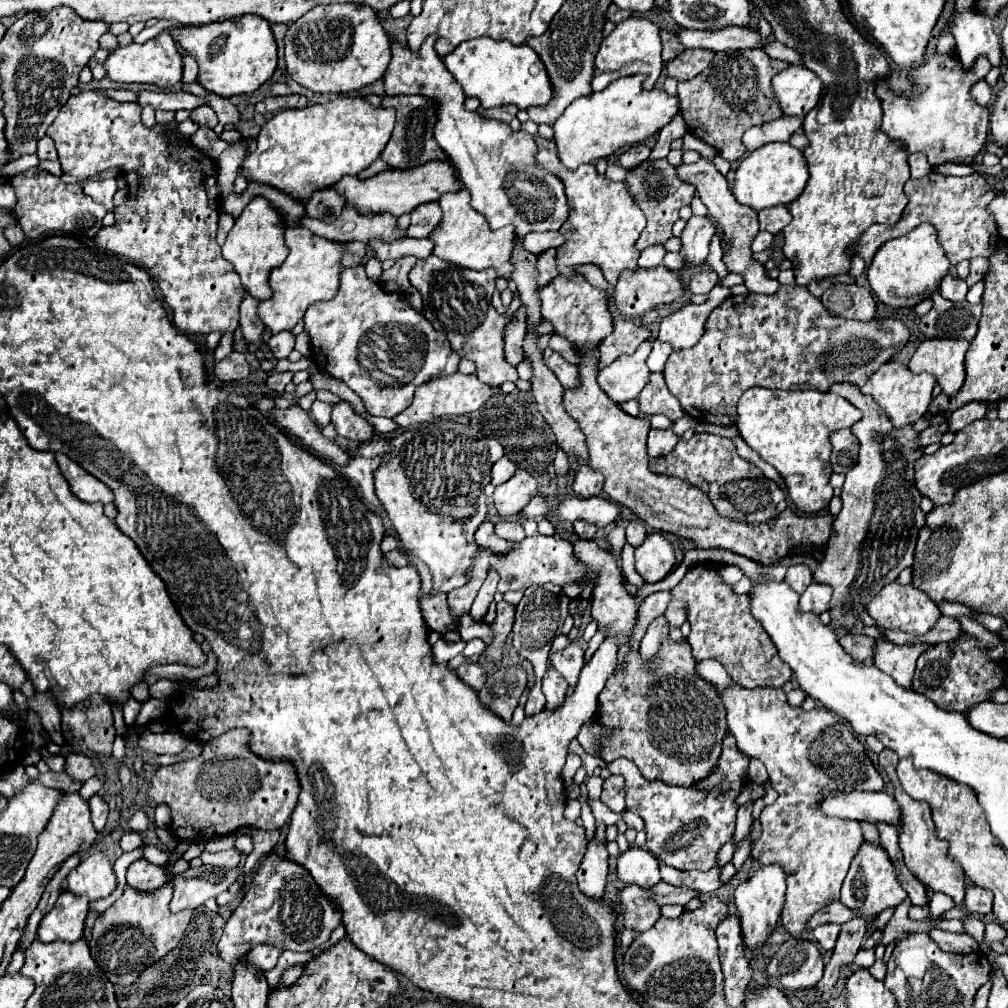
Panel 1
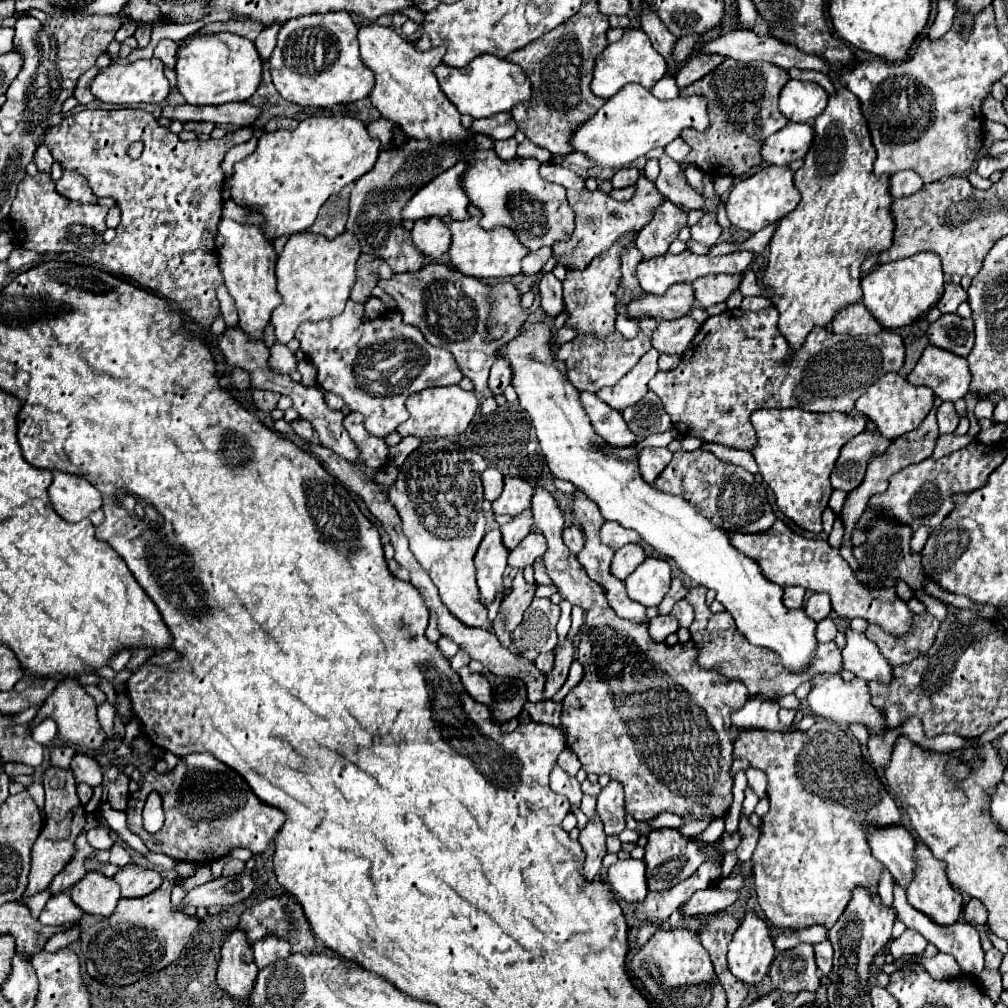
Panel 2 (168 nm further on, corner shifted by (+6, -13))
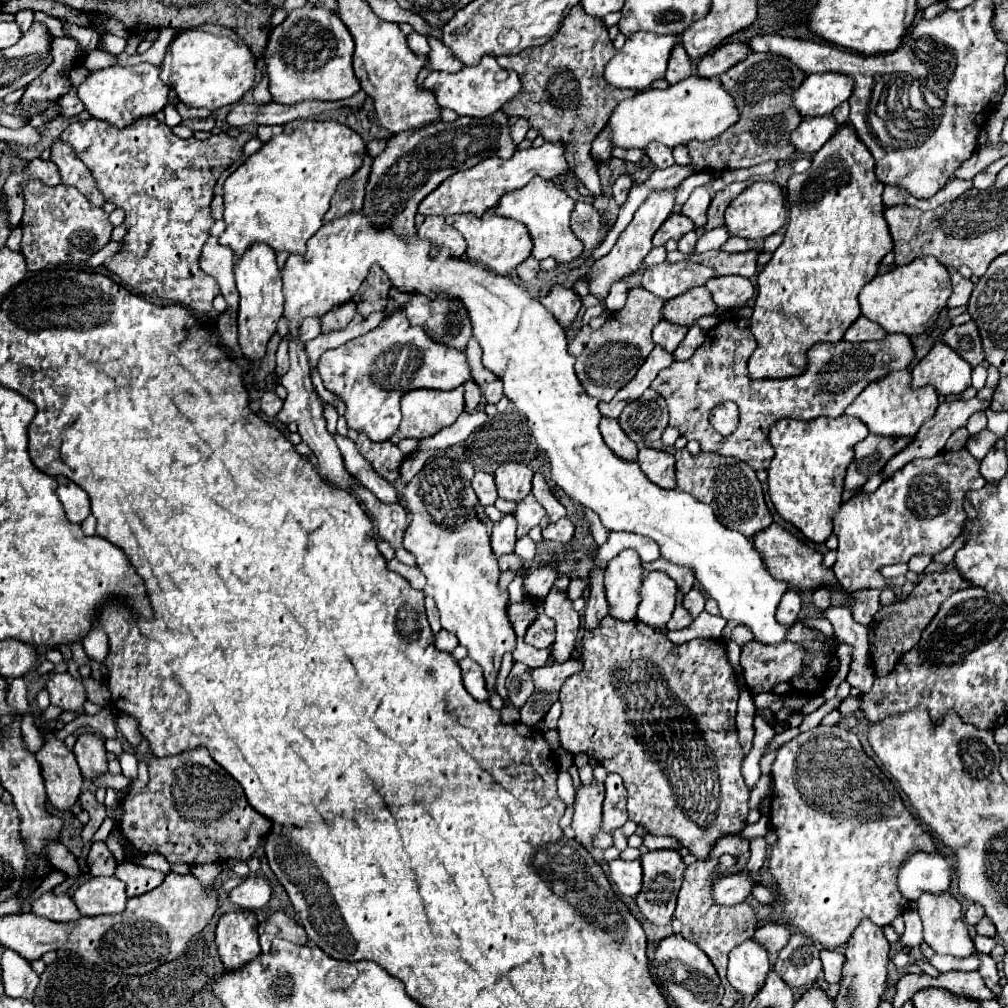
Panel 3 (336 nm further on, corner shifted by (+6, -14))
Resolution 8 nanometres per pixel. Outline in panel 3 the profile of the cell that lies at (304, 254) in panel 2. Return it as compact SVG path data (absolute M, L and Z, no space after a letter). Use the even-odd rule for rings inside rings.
M360 212L324 224L306 242L306 252L290 254L282 268L286 296L284 318L288 324L300 324L310 316L320 318L332 308L346 304L374 262L382 266L402 292L416 290L426 296L442 292L460 298L470 312L474 338L484 350L484 366L504 382L504 396L526 416L536 444L550 460L554 484L570 498L594 510L608 530L648 536L658 542L662 558L694 570L702 590L718 602L720 616L748 626L756 642L786 642L792 626L780 624L776 610L788 586L768 574L762 558L754 552L752 540L722 526L710 506L686 492L652 484L640 470L636 458L624 460L614 456L600 438L598 400L582 392L574 372L574 356L568 354L566 334L540 300L532 300L530 294L508 276L498 276L480 264L454 258L446 248L432 258L430 248L430 242L418 238L404 242L388 230L376 230Z

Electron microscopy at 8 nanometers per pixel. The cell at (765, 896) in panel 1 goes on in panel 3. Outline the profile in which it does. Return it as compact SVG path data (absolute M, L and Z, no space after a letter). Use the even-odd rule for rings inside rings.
M754 938L744 940L730 952L728 982L744 996L752 998L764 984L770 972L770 956Z

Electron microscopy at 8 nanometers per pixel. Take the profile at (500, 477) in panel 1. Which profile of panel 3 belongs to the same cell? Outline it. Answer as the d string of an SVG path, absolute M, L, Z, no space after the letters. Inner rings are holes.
M476 472L472 478L472 488L474 488L480 504L494 504L496 502L496 484L494 484L492 474Z

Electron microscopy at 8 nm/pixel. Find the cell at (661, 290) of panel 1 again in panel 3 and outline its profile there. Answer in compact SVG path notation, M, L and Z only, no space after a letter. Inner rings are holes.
M704 286L690 288L690 292L684 292L682 296L676 296L674 300L666 300L662 308L662 318L680 326L692 326L696 318L714 314L718 308L712 302L710 292Z

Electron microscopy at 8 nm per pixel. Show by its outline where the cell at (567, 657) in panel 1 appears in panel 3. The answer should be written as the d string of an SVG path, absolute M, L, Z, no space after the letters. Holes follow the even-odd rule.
M518 638L516 642L516 648L514 648L514 662L522 662L530 668L536 668L536 666L546 666L548 660L550 660L550 650L544 648L544 650L538 650L534 646L528 646L522 638Z

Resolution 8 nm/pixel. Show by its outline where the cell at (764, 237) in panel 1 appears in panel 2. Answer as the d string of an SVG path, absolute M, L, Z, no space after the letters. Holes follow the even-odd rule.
M684 251L680 255L666 253L662 257L654 257L654 259L642 261L638 265L638 281L640 281L640 287L646 293L662 295L662 293L666 293L666 289L670 285L676 285L676 283L692 283L694 279L698 279L702 275L708 275L708 273L744 273L752 259L754 259L754 253L752 251L734 251L734 253L728 253L728 255L720 255L720 257L696 255L692 251Z

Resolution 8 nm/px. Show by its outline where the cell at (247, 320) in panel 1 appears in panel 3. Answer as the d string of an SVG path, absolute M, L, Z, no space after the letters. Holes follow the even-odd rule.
M210 236L202 252L202 270L206 270L220 286L220 292L230 308L238 308L238 290L232 276L234 252L228 246L222 246L218 238Z

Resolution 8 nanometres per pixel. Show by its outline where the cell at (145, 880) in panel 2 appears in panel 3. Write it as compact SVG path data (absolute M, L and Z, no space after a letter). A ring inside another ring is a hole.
M134 862L118 864L114 876L126 884L128 896L142 896L142 894L154 890L156 886L160 886L164 882L162 872L134 864Z

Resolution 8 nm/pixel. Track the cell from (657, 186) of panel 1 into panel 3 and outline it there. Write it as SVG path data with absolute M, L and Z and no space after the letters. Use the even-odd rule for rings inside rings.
M670 214L670 218L658 228L658 232L652 238L654 246L664 246L668 240L680 240L686 232L694 230L694 224L690 218L686 218L684 214Z

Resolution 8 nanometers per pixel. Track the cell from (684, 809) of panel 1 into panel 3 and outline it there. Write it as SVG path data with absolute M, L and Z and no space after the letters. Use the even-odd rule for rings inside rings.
M654 850L654 852L648 852L646 856L642 856L640 862L642 862L642 870L644 870L644 884L636 898L636 904L648 922L652 922L656 926L666 926L674 916L676 896L680 892L684 872L688 866L684 864L684 858L676 850Z

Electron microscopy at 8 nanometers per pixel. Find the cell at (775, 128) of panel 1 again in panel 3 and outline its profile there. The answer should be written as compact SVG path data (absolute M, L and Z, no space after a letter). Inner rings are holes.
M834 116L802 120L800 126L790 134L790 144L800 154L814 154L836 132L836 128L838 128L838 124L836 124Z

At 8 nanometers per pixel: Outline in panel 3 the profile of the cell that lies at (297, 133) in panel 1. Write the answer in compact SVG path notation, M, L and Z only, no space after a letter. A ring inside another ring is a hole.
M328 120L302 122L292 134L274 136L224 182L226 230L220 244L230 246L236 256L242 256L256 242L264 242L276 252L302 252L306 240L322 226L338 182L350 178L366 154L366 142L360 134Z

